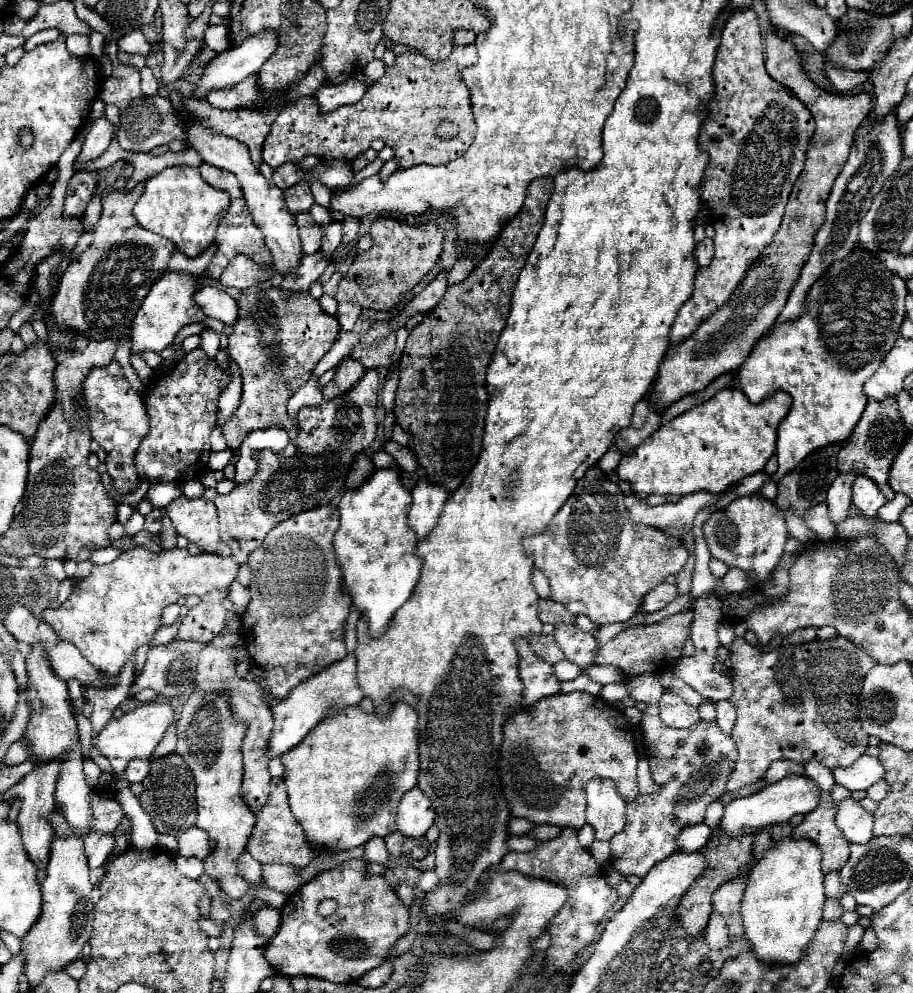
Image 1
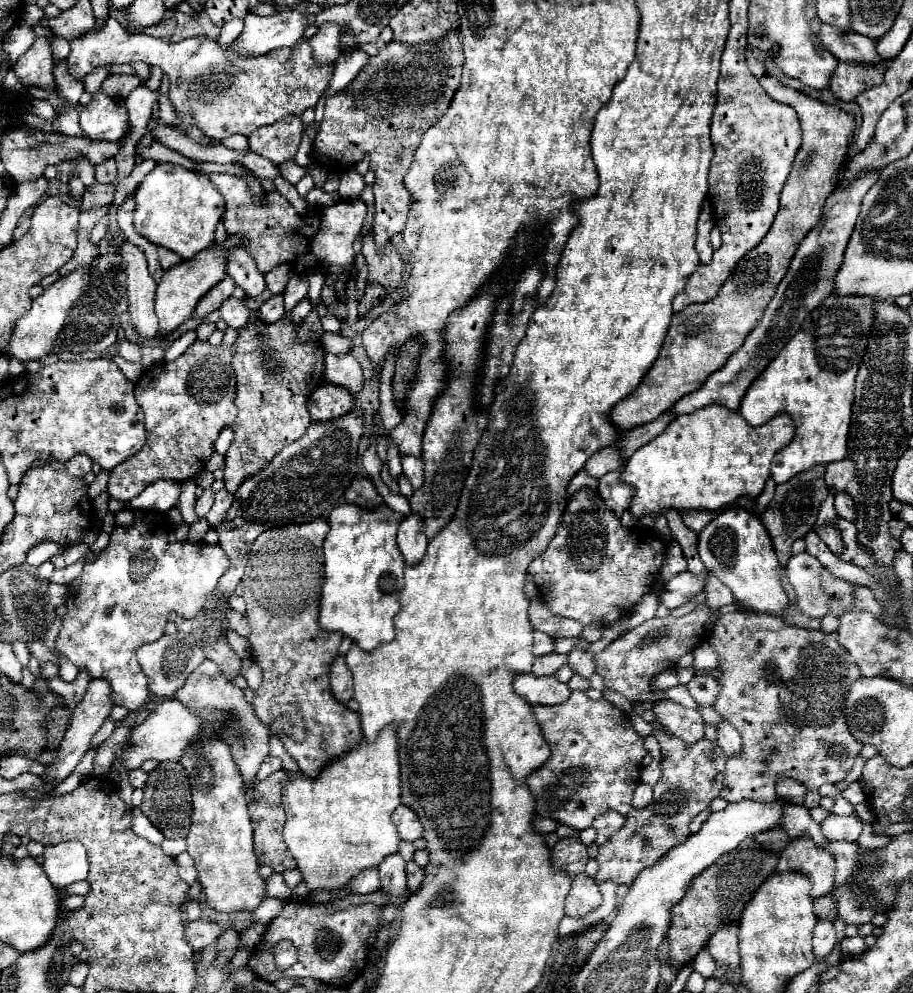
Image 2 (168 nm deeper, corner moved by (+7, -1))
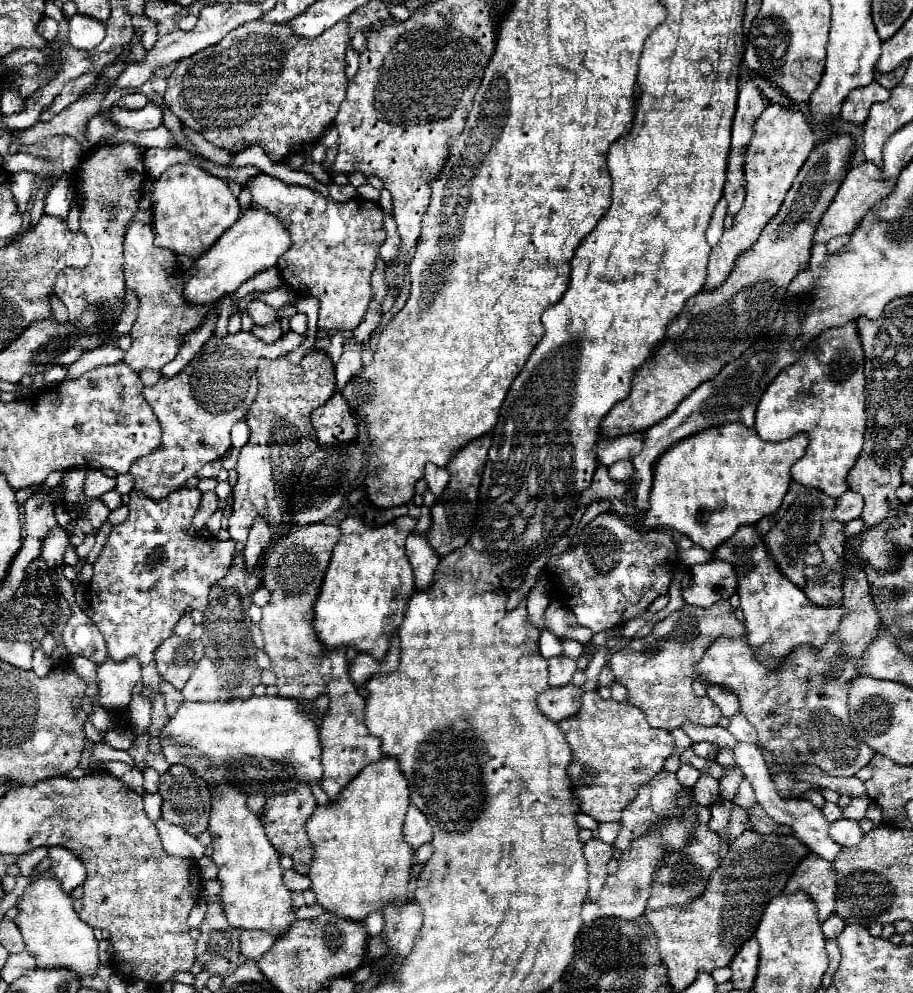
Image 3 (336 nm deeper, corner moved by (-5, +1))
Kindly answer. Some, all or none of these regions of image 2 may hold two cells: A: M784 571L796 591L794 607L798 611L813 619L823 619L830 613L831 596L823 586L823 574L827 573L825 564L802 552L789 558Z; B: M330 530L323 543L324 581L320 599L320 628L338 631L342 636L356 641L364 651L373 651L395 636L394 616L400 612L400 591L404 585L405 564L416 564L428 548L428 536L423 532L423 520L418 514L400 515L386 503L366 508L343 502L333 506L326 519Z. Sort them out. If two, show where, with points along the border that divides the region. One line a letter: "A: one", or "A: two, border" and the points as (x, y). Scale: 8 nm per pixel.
A: one
B: two, border (404, 516), (397, 526), (396, 542), (405, 563)

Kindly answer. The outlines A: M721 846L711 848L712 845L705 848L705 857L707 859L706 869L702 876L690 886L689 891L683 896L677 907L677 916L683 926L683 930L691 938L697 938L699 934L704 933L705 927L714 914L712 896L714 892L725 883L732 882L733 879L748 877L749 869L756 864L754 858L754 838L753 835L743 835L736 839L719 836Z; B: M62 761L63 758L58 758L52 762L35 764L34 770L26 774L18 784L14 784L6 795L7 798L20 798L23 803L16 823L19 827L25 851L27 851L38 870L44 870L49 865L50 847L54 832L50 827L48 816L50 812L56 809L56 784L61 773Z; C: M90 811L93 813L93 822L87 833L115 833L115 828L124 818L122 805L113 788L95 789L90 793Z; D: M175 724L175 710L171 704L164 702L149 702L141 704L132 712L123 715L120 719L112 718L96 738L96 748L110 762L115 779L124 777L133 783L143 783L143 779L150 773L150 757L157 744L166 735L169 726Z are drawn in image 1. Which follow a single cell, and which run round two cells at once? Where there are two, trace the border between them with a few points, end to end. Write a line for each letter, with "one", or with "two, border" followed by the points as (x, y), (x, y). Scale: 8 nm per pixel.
A: one
B: one
C: one
D: two, border (149, 760), (134, 758), (126, 766), (124, 776)

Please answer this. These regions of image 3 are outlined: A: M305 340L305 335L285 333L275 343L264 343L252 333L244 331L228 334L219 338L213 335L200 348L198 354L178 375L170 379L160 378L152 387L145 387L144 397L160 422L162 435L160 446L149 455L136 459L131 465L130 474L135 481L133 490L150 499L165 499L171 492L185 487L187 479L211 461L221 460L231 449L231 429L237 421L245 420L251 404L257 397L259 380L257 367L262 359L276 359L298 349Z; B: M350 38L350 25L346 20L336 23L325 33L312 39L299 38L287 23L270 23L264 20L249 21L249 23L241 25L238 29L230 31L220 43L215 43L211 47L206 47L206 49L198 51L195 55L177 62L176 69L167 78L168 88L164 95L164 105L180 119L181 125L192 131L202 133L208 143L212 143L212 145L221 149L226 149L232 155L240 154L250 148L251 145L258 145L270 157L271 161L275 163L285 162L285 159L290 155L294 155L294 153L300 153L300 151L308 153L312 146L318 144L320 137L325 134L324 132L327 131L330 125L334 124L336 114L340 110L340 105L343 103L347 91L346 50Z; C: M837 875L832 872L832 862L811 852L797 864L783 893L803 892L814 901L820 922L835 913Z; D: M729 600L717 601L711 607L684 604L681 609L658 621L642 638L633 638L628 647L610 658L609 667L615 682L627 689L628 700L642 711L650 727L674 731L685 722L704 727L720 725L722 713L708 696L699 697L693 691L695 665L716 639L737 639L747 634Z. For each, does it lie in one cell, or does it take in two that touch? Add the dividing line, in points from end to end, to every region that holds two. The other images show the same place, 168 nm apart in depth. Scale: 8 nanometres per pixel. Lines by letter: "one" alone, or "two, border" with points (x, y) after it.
A: one
B: one
C: one
D: one

